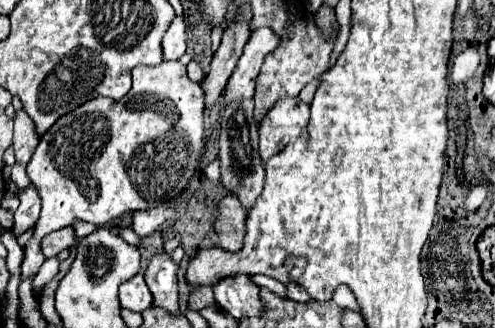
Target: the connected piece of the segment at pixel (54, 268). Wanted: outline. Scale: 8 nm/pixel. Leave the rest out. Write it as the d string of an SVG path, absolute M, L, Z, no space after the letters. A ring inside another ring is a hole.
M46 258L46 262L40 266L38 274L32 280L32 290L36 292L36 296L42 296L44 288L58 276L58 270L60 270L58 258Z

